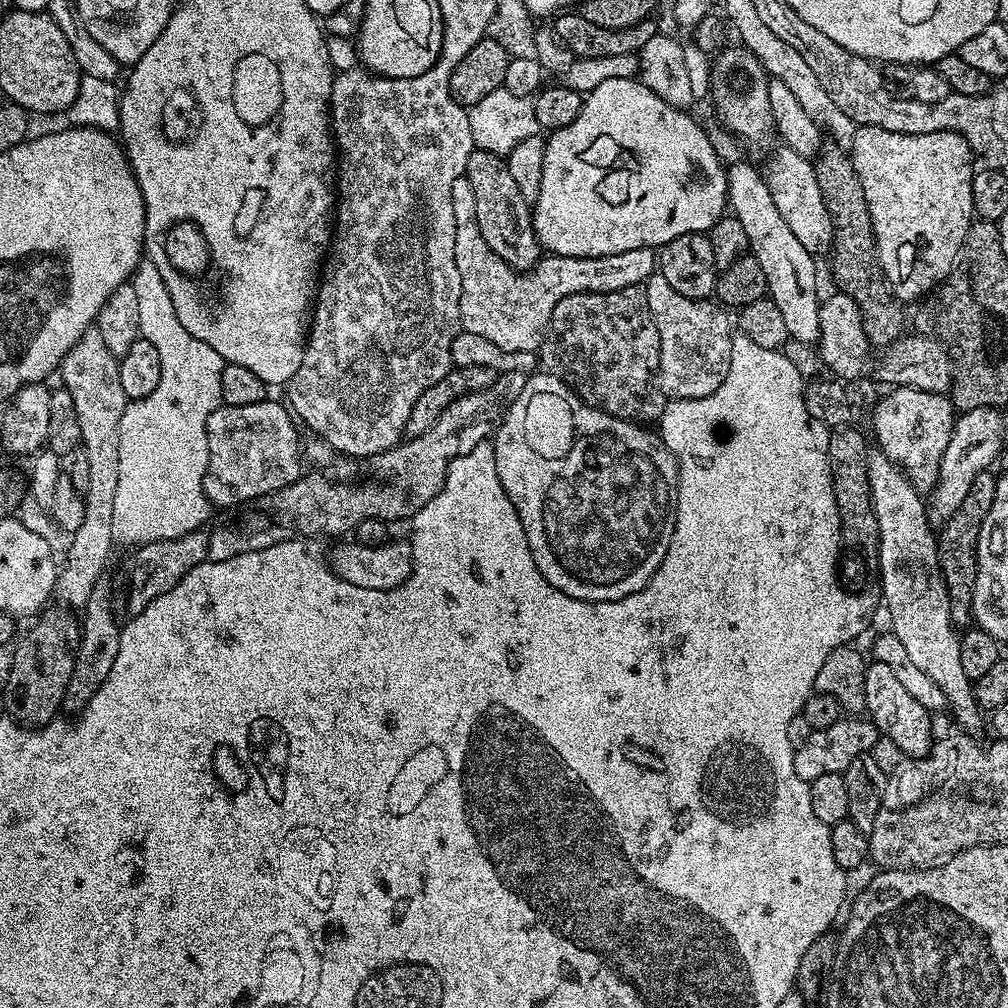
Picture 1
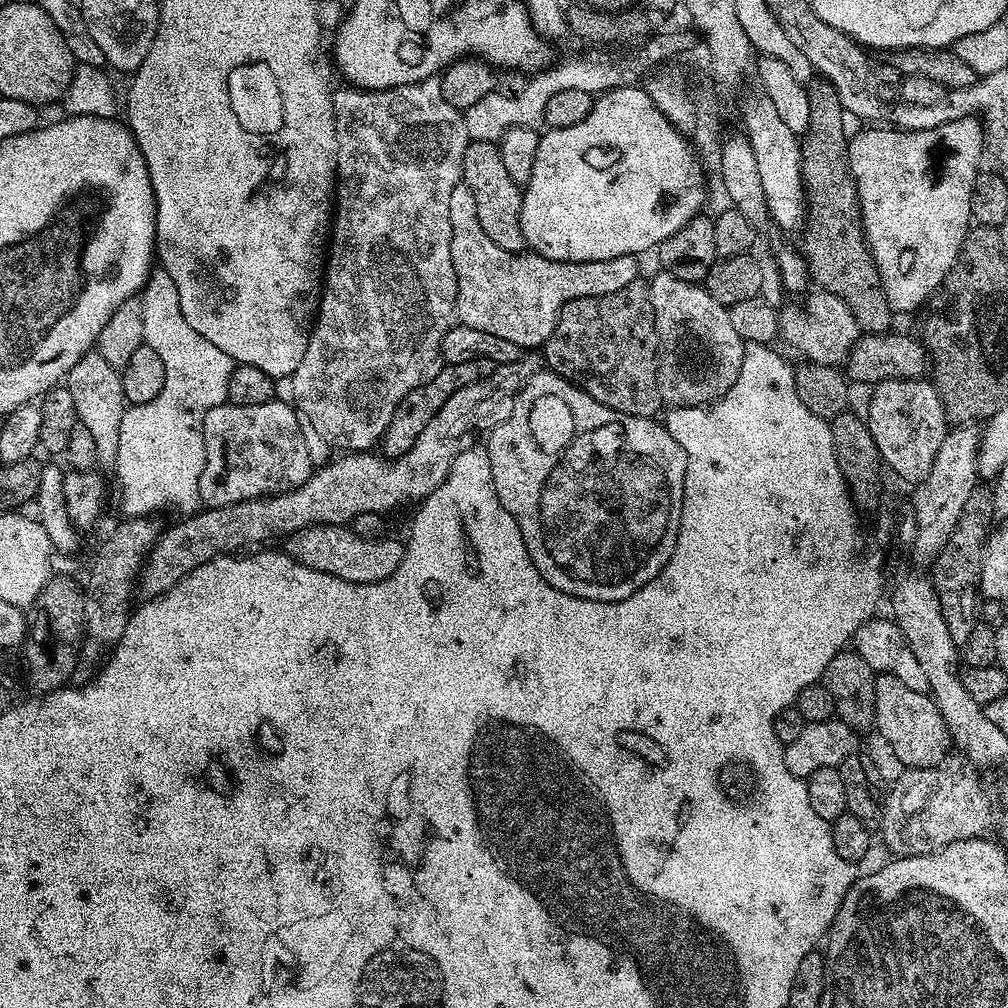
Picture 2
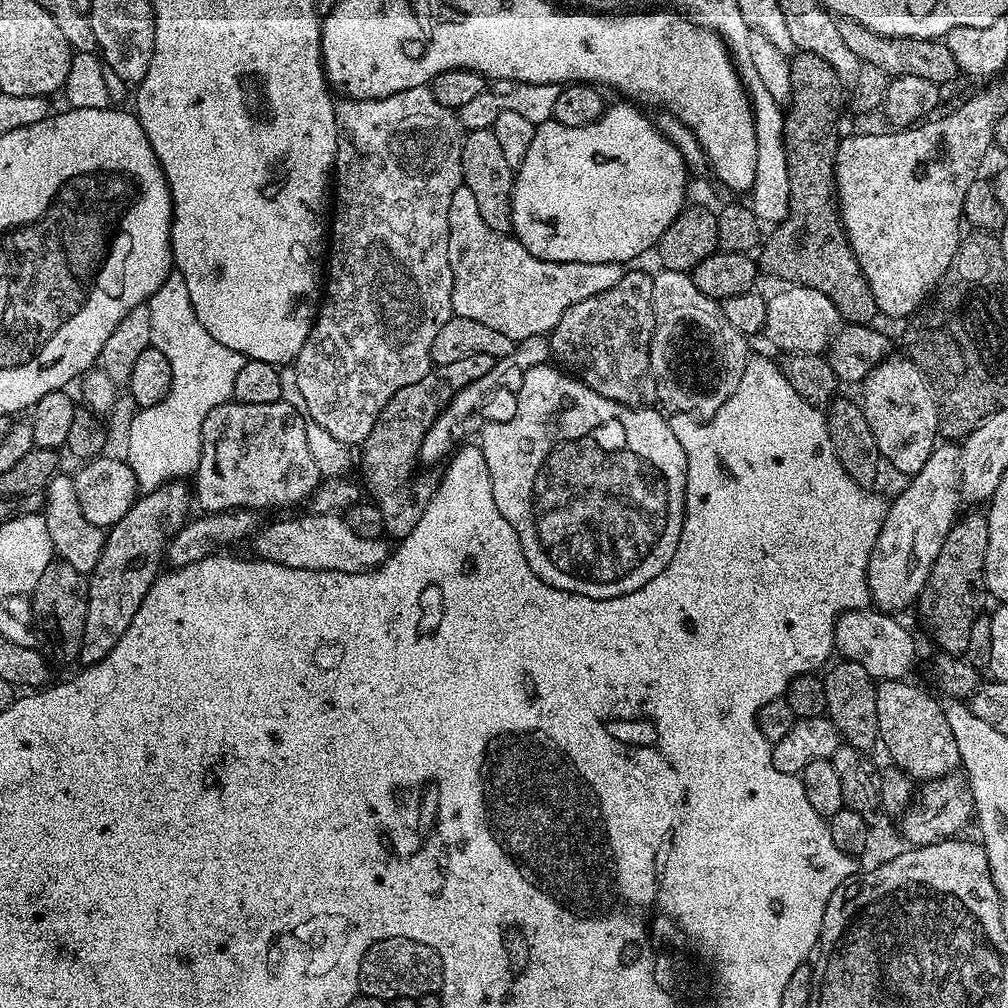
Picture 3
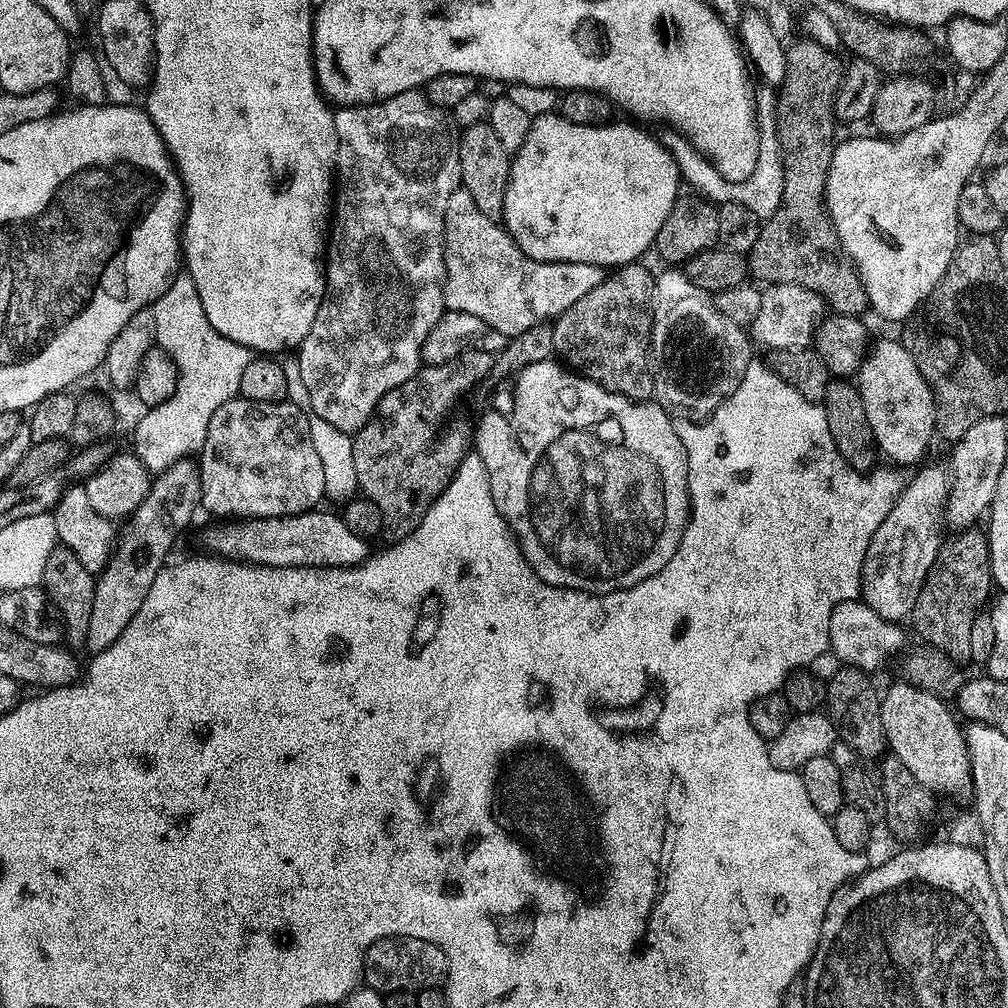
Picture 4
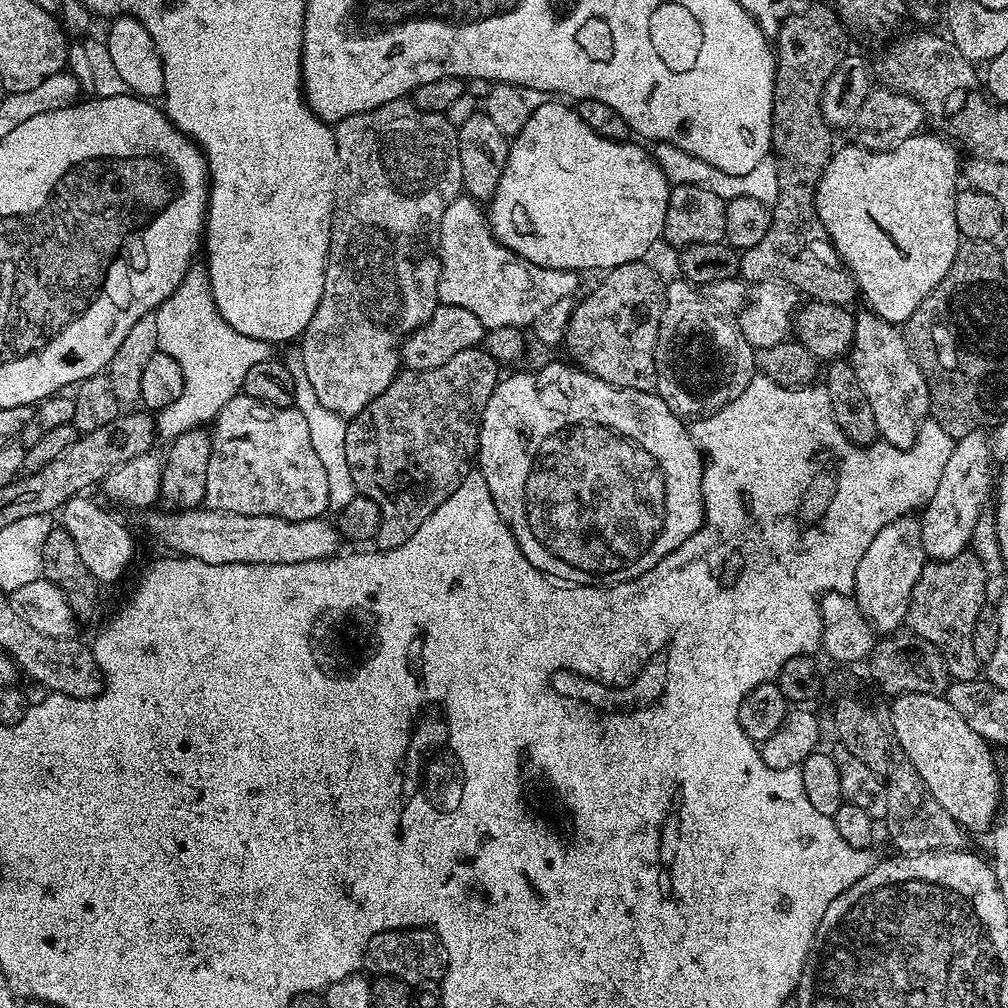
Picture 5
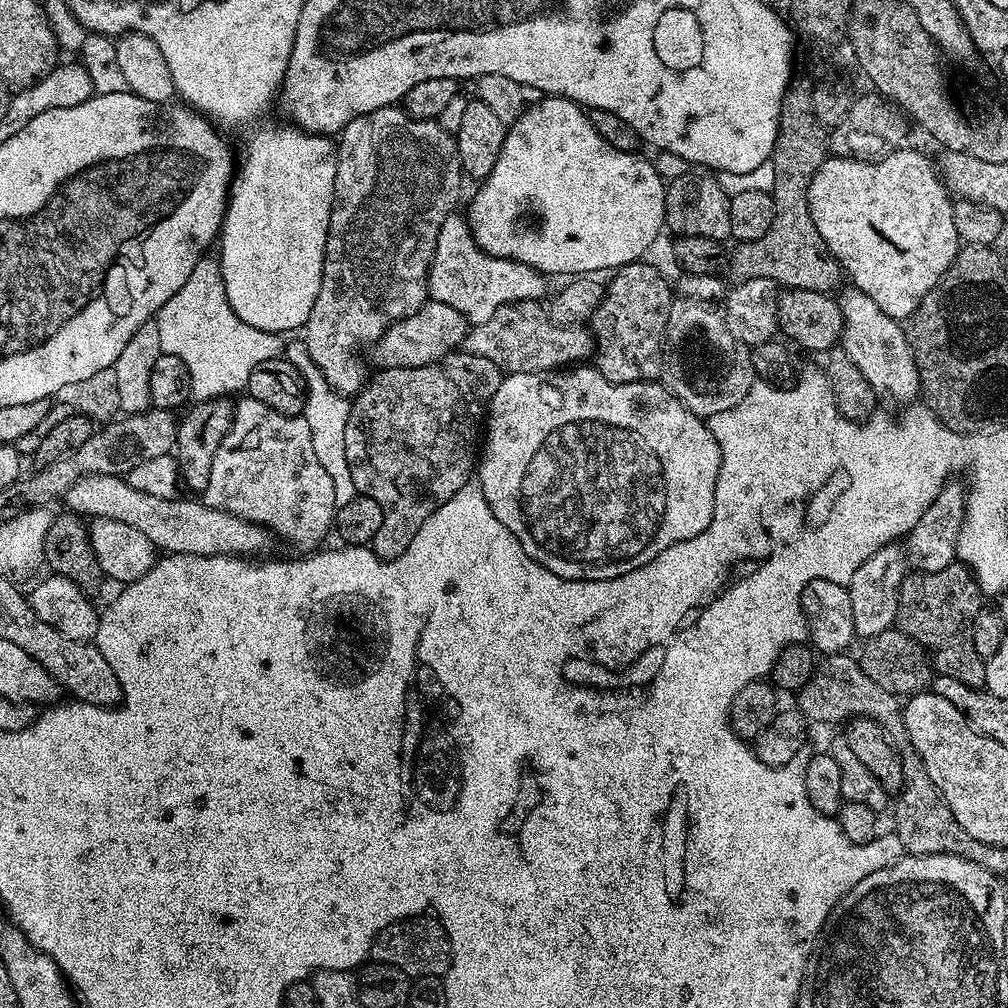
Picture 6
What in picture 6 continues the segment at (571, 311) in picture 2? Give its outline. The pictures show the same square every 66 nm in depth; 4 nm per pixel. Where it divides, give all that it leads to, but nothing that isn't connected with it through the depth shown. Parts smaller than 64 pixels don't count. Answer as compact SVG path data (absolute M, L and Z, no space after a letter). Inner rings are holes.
M637 262L635 264L624 264L621 268L615 269L612 281L607 281L604 289L604 297L596 311L590 317L590 331L594 337L594 367L599 375L604 376L611 384L639 384L641 382L652 382L657 379L660 372L660 356L662 360L662 349L664 348L664 338L668 330L668 315L674 303L674 288L668 280L652 264Z

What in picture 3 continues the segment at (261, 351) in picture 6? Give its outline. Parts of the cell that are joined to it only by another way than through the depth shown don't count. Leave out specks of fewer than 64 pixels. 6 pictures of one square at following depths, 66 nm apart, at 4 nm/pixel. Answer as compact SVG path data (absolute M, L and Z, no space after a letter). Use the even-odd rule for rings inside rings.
M175 270L169 272L166 282L162 282L162 286L149 298L147 305L150 310L151 347L162 350L162 354L166 354L166 362L170 362L172 371L172 385L170 394L166 394L166 398L162 398L158 406L137 411L135 413L137 416L128 424L126 459L145 493L154 491L170 480L188 478L195 473L197 466L200 465L202 422L206 422L206 414L210 414L214 406L222 406L232 400L238 370L242 370L246 359L242 354L238 354L238 350L230 350L230 346L222 346L222 342L217 342L206 330L206 326L202 326L198 314L194 314L194 306L190 302L190 290L186 288L186 282L180 272Z

